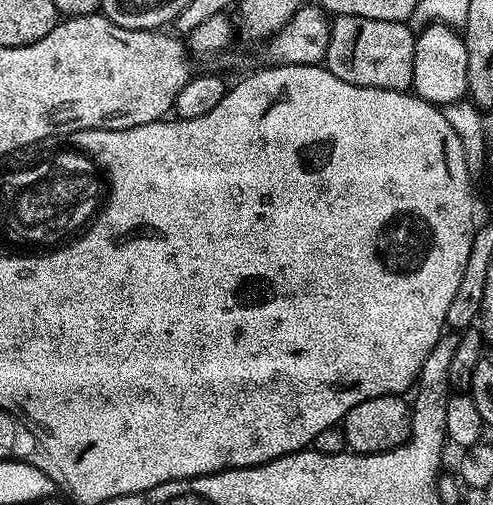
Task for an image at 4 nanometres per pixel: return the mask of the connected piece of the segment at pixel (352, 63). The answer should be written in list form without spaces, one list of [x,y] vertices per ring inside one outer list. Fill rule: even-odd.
[[[333,16],[323,64],[335,78],[355,86],[408,92],[413,86],[416,40],[414,29],[400,20]]]

